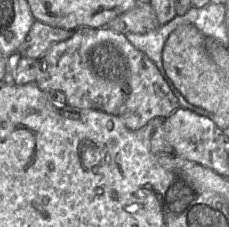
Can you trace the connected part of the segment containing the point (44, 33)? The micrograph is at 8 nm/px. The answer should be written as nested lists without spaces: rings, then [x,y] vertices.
[[[34,20],[24,42],[18,49],[17,56],[40,59],[52,45],[65,41],[73,33],[73,30],[53,27]]]

